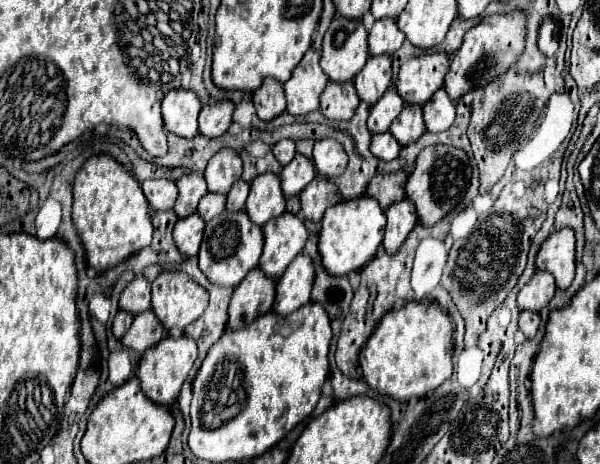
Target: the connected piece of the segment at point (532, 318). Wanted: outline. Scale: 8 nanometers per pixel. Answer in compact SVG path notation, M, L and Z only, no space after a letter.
M522 312L520 314L518 328L526 338L534 338L534 334L538 330L538 324L540 324L540 314L538 312Z

